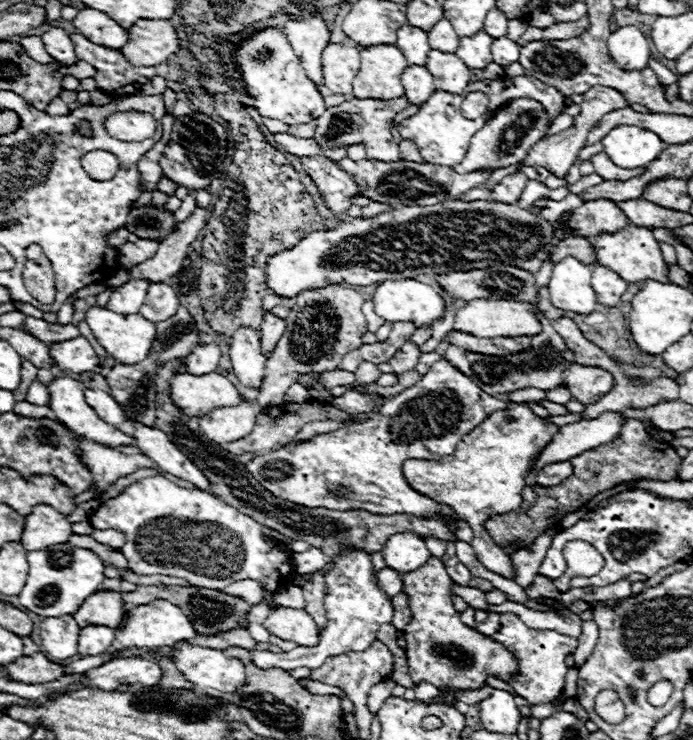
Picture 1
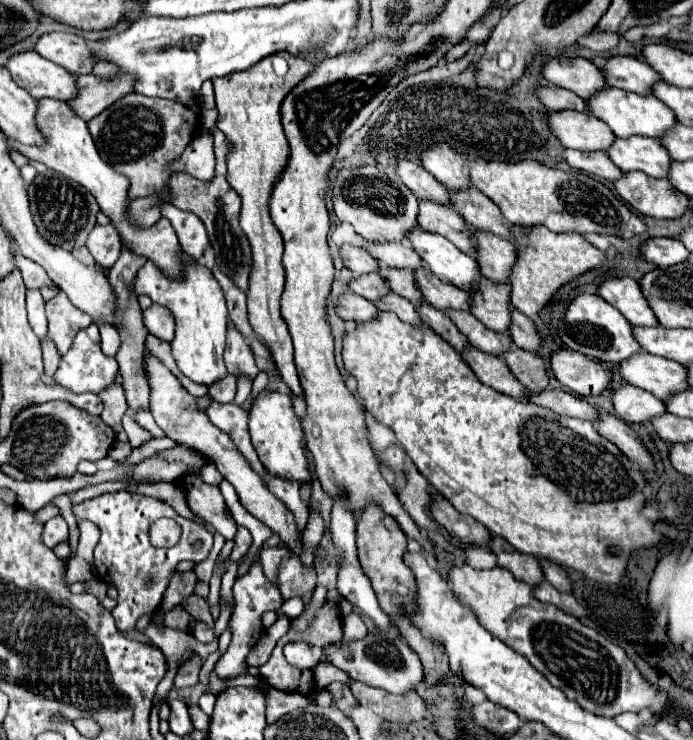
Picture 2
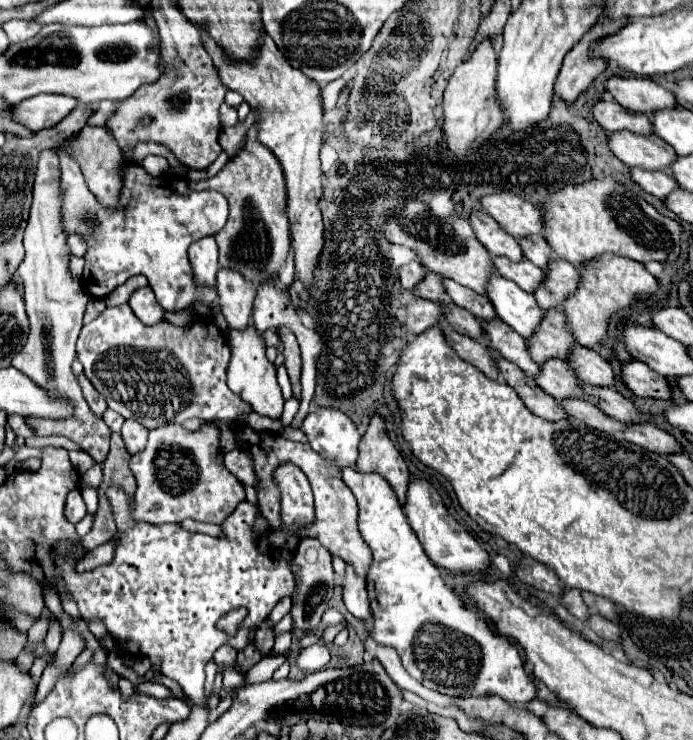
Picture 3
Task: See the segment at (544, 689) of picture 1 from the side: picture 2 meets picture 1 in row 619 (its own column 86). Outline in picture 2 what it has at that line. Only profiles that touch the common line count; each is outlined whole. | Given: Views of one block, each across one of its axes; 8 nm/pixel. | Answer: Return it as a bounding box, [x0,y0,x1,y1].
[74,490,212,632]

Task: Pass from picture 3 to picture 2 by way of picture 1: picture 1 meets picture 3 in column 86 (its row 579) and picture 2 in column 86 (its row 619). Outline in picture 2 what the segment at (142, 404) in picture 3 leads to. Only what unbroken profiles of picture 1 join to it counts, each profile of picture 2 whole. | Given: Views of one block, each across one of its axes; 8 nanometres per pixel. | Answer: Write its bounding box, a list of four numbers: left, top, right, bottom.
[54,324,118,394]

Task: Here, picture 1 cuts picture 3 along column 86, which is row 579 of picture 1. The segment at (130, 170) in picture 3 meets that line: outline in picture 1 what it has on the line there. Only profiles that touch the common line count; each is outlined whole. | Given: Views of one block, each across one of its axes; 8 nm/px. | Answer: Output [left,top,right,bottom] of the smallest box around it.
[88,476,294,592]

